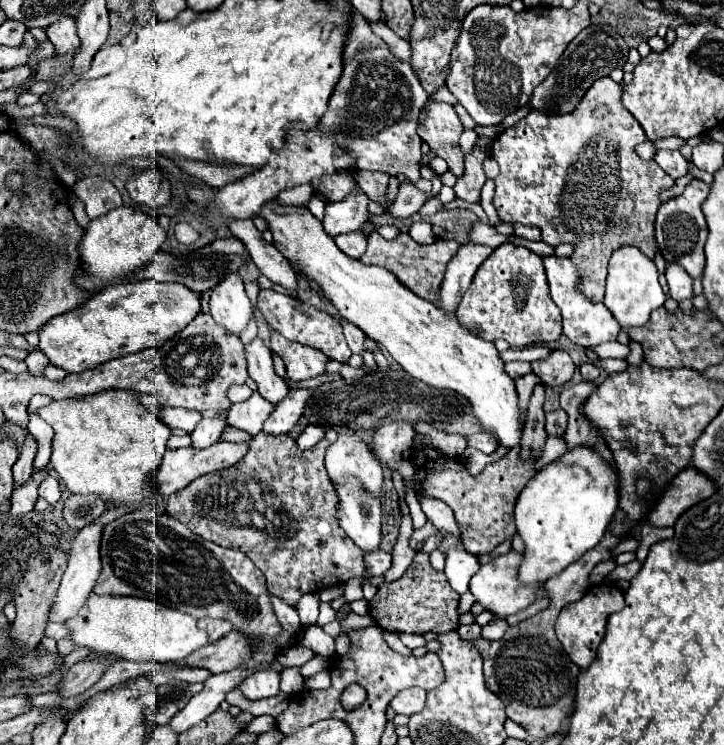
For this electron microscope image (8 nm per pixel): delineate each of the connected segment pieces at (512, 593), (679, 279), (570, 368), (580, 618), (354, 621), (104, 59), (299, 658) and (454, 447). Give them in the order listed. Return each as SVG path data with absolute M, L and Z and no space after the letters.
M509 551L505 555L495 557L493 561L481 565L481 569L471 579L469 589L475 595L475 599L497 617L507 617L507 615L513 615L513 613L527 609L537 599L537 593L541 591L541 587L525 587L523 583L517 581L517 567L519 565L521 565L521 553Z
M667 263L665 277L667 277L669 293L675 301L683 301L683 299L693 297L693 279L689 277L687 271L681 271L681 267L677 267L675 263Z
M553 351L545 359L533 361L531 367L533 367L533 373L541 379L541 383L549 387L565 385L573 377L573 371L575 371L575 365L569 353L565 351Z
M599 585L599 587L593 587L591 591L587 591L587 595L581 601L577 601L561 611L557 625L555 625L555 635L561 641L563 649L567 651L569 659L573 663L577 663L581 669L587 669L591 665L591 661L595 659L597 647L605 635L607 617L613 611L621 611L623 603L625 603L623 593L615 585Z
M353 611L347 613L347 615L341 619L341 629L343 629L343 633L349 633L349 631L353 631L353 629L363 629L363 627L369 627L369 625L375 625L371 615L359 617L359 615L355 615Z
M121 45L101 47L101 49L95 53L89 71L85 71L79 79L95 79L95 77L109 75L109 73L117 71L123 63L125 63L125 49L123 49Z
M295 643L293 647L283 649L283 651L277 655L277 661L279 661L283 667L301 667L301 665L307 663L313 655L315 655L313 651L301 649L301 645Z
M417 423L415 431L419 435L429 437L433 441L435 449L439 449L441 453L451 455L451 457L463 455L465 447L467 447L467 439L465 437L461 437L461 435L447 435L445 431L439 431L437 427L429 427L429 423Z

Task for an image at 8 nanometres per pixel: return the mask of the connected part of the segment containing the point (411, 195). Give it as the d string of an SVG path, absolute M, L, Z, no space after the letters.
M407 181L407 183L401 183L399 193L397 193L393 205L387 209L387 213L397 219L405 219L405 217L411 217L413 213L417 213L425 201L427 201L427 193L419 191L417 187L413 187Z

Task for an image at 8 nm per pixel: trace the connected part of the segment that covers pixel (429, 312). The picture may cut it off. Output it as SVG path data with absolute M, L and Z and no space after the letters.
M273 199L261 207L257 217L267 221L275 247L285 259L321 287L341 317L385 347L411 377L431 387L449 387L467 397L483 429L497 435L503 447L511 449L519 445L523 423L519 419L515 381L505 373L493 343L461 327L455 313L441 311L433 303L417 297L391 271L349 259L307 207L287 207Z

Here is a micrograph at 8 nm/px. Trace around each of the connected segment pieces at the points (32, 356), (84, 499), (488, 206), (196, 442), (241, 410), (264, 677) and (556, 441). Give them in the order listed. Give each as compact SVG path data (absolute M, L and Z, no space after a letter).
M35 349L33 353L29 353L29 357L25 359L25 363L27 363L27 367L29 367L29 371L31 371L33 375L41 375L41 371L45 369L45 365L47 365L49 361L47 361L47 357L45 357L43 351Z
M71 495L65 501L63 517L69 527L83 529L91 525L97 517L101 517L109 507L97 499L97 495Z
M487 179L485 185L481 190L480 204L486 212L487 217L489 217L489 225L497 227L497 225L501 223L501 219L499 219L496 209L493 205L493 189L495 189L495 185L493 185L493 180Z
M205 417L205 419L195 427L195 431L191 433L191 447L193 447L193 449L211 447L213 443L219 441L219 435L221 435L223 427L225 427L223 421Z
M255 391L247 401L231 405L227 413L227 421L235 429L247 431L249 435L257 435L261 433L261 427L271 413L273 413L273 405Z
M261 669L257 673L253 673L251 677L247 677L241 683L241 691L247 699L265 699L265 697L273 697L279 693L279 679L281 673L275 669Z
M547 437L545 449L543 449L543 459L537 461L537 471L543 469L547 463L555 461L557 457L561 457L565 451L567 451L567 445L565 445L563 437Z

